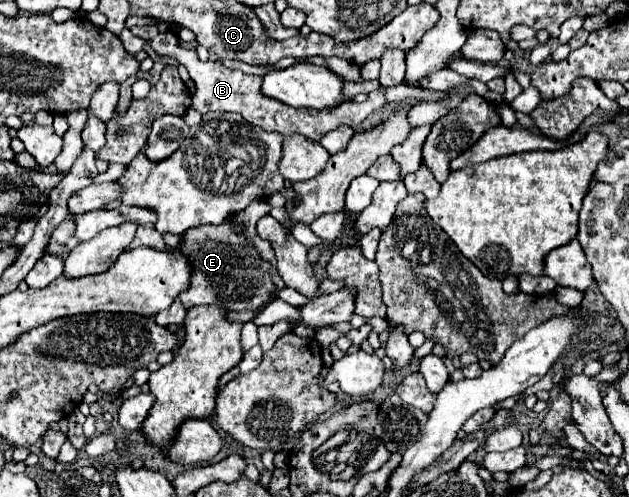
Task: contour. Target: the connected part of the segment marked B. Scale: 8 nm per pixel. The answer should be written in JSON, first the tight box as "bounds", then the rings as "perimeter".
{"bounds":[151,31,387,141],"perimeter":[[[171,31],[159,33],[157,37],[151,39],[151,49],[161,55],[161,57],[173,57],[179,63],[183,63],[191,75],[191,79],[195,81],[197,89],[193,93],[193,109],[199,113],[209,113],[209,111],[235,111],[239,115],[243,115],[245,121],[249,121],[251,125],[261,127],[263,131],[277,131],[281,135],[293,135],[293,133],[301,133],[313,141],[319,141],[321,135],[325,135],[327,131],[339,127],[339,125],[348,125],[352,128],[359,126],[362,121],[371,115],[373,111],[377,111],[379,107],[383,107],[387,103],[387,95],[383,89],[387,87],[379,87],[377,91],[371,91],[371,95],[367,97],[365,103],[355,103],[355,101],[345,101],[339,107],[333,109],[323,109],[321,111],[313,111],[313,109],[295,109],[289,107],[285,103],[277,103],[275,99],[265,99],[265,95],[261,95],[261,77],[255,75],[245,75],[241,71],[235,69],[227,69],[223,63],[219,61],[201,61],[199,55],[195,53],[195,49],[185,49],[179,47],[179,37]]]}

